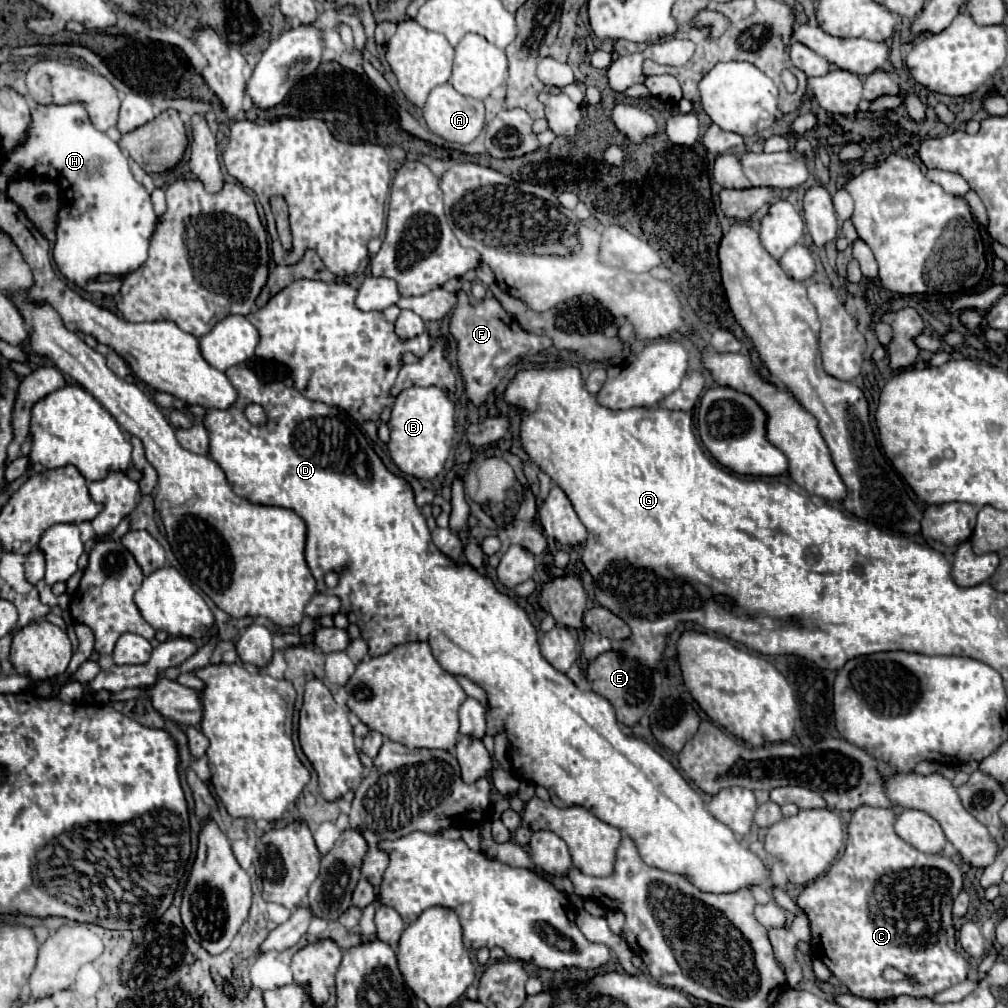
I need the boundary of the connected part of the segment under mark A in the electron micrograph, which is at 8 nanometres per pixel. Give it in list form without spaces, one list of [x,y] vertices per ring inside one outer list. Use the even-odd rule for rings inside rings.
[[[450,83],[434,87],[422,111],[428,123],[428,129],[452,143],[472,143],[482,133],[482,127],[484,127],[484,103],[458,93]]]

